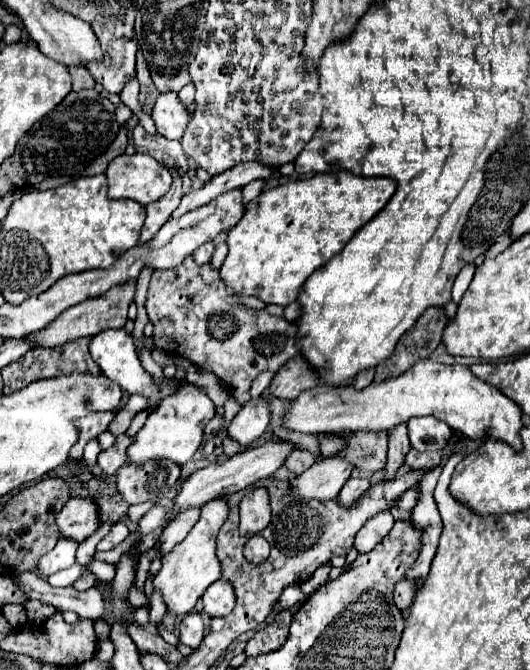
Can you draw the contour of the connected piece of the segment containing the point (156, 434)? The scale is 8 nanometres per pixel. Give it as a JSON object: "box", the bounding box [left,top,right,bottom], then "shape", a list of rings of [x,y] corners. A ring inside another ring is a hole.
{"box":[127,382,215,466],"shape":[[[189,382],[179,388],[179,392],[167,402],[161,402],[147,418],[145,426],[137,432],[131,446],[127,446],[127,458],[131,464],[145,464],[147,460],[171,460],[179,466],[189,462],[197,452],[203,440],[205,424],[215,416],[215,404],[205,394],[203,388],[193,386]]]}

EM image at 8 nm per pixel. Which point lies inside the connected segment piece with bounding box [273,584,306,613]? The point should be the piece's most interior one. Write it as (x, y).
(292, 594)

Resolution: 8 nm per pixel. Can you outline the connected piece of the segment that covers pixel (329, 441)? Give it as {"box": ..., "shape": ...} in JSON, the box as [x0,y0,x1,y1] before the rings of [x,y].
{"box":[319,438,345,456],"shape":[[[323,438],[321,444],[319,444],[323,456],[333,456],[333,454],[335,454],[337,450],[341,450],[343,446],[345,446],[345,442],[339,440],[339,438]]]}

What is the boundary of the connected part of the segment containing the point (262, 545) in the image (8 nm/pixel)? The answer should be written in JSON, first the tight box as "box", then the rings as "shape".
{"box":[243,534,269,564],"shape":[[[255,534],[255,536],[251,536],[249,542],[245,544],[245,550],[243,550],[243,552],[245,552],[245,558],[247,558],[249,562],[259,564],[259,562],[267,560],[267,556],[269,556],[269,542],[267,542],[263,536]]]}

